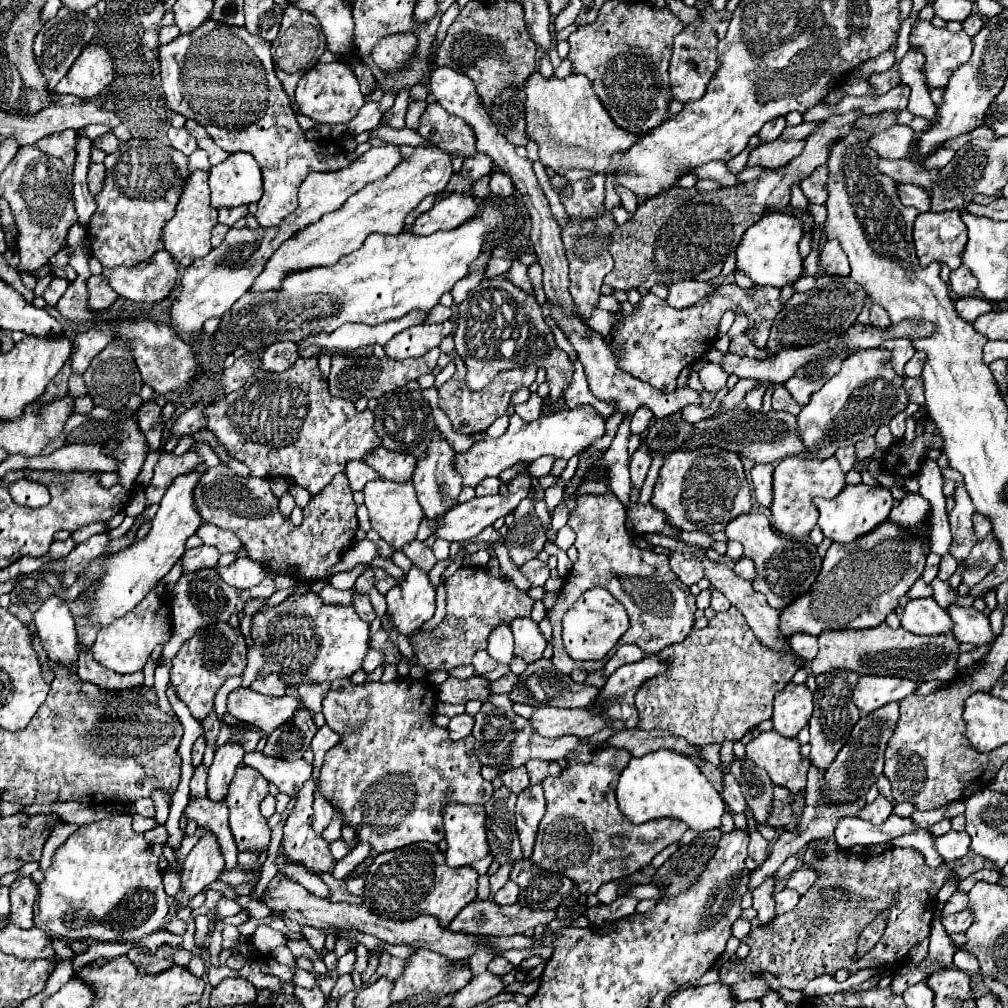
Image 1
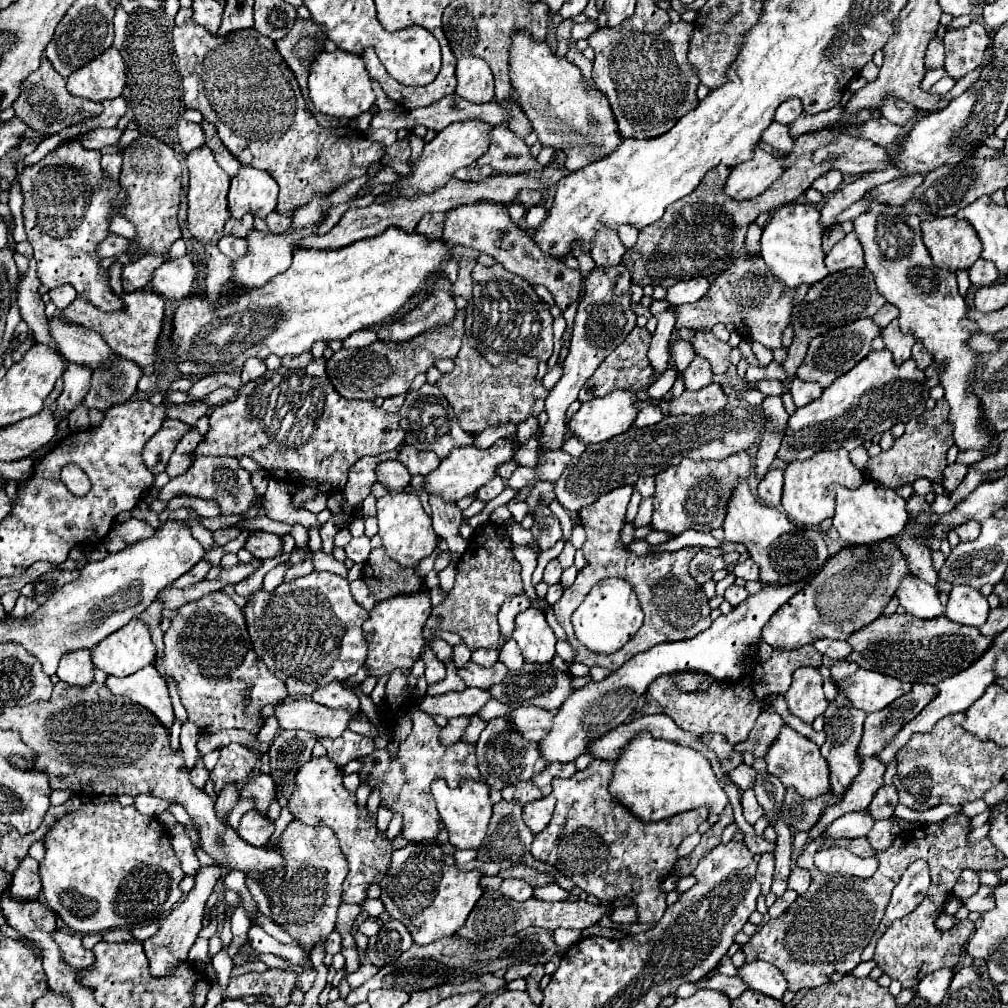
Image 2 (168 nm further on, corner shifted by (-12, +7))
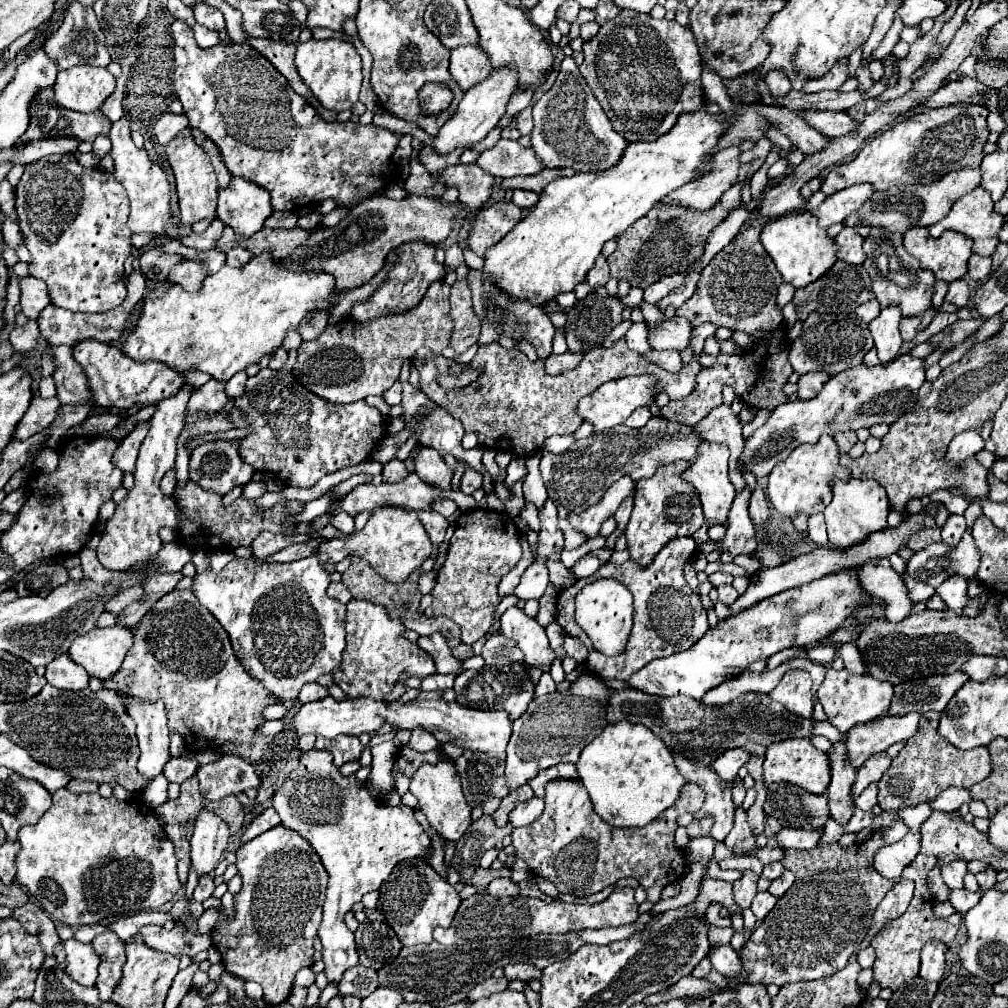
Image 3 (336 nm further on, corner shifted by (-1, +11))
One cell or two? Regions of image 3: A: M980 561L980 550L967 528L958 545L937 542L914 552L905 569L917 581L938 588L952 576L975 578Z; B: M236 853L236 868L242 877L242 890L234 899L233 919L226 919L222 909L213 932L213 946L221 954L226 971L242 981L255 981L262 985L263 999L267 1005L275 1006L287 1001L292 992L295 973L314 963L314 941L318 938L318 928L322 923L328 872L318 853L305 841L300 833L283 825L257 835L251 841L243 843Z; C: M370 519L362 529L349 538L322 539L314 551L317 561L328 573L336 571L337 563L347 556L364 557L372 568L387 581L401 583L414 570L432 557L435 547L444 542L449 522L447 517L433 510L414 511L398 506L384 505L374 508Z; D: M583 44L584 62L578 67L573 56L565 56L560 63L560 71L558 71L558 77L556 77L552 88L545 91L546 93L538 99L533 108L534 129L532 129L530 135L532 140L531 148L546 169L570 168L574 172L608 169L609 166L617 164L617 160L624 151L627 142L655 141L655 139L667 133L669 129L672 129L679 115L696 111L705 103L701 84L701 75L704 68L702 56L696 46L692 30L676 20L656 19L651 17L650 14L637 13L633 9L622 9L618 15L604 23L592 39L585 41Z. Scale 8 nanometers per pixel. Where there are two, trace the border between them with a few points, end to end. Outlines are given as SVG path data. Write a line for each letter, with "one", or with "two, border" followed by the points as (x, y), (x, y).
A: one
B: one
C: two, border (417, 511), (417, 517), (434, 547)
D: two, border (579, 67), (579, 72), (583, 76), (587, 87), (598, 101), (609, 123), (626, 142)

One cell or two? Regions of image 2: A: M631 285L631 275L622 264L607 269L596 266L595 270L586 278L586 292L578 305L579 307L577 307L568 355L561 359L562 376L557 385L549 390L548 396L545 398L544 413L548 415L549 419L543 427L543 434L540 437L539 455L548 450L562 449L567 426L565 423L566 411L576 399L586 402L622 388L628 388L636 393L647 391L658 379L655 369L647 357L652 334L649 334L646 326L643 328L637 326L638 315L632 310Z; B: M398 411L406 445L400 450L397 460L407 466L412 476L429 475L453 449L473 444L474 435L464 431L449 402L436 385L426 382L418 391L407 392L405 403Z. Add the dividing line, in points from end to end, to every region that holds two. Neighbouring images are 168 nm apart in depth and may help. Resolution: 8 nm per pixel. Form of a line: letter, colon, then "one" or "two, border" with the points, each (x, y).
A: two, border (636, 325), (590, 375), (578, 390), (577, 398)
B: two, border (406, 445), (410, 444), (419, 449), (431, 450), (441, 459)

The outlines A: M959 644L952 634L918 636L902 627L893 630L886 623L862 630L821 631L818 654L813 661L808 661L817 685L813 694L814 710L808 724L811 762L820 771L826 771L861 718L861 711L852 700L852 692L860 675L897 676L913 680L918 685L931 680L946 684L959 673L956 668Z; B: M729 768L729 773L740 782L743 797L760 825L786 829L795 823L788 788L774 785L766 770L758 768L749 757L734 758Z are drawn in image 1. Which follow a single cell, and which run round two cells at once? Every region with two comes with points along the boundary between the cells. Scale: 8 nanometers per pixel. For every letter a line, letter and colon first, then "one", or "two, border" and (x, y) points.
A: two, border (860, 674), (856, 671), (838, 668), (820, 673), (816, 677)
B: two, border (774, 785), (771, 793), (770, 808), (765, 821), (767, 823)

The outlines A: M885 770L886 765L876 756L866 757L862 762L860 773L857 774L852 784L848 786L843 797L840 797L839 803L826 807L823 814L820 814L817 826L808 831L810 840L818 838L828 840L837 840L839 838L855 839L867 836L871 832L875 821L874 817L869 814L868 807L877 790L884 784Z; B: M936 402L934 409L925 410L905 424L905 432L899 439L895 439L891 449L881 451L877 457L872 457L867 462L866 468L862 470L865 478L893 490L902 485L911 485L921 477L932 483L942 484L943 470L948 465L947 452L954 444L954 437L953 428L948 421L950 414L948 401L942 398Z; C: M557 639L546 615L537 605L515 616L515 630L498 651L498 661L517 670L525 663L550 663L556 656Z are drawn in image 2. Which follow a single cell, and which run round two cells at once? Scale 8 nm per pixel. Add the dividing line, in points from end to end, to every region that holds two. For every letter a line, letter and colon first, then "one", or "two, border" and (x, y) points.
A: two, border (867, 810), (860, 809), (839, 816), (819, 834), (820, 837)
B: one
C: two, border (512, 637), (520, 650), (525, 662)

